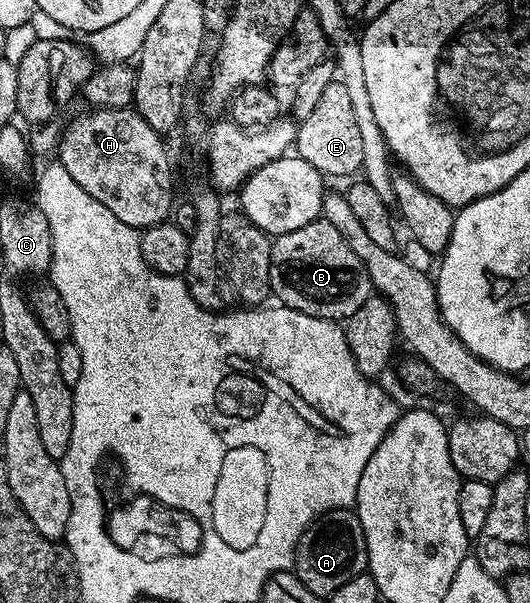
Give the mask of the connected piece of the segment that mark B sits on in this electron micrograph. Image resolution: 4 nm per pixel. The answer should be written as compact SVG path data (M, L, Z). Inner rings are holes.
M318 219L307 223L307 227L299 227L299 231L287 231L278 233L272 238L270 247L270 287L272 296L278 297L280 304L287 309L298 309L301 313L306 313L312 317L321 317L325 321L335 321L344 323L349 320L363 303L374 292L371 279L365 270L365 264L351 251L347 239L331 227L323 219Z

